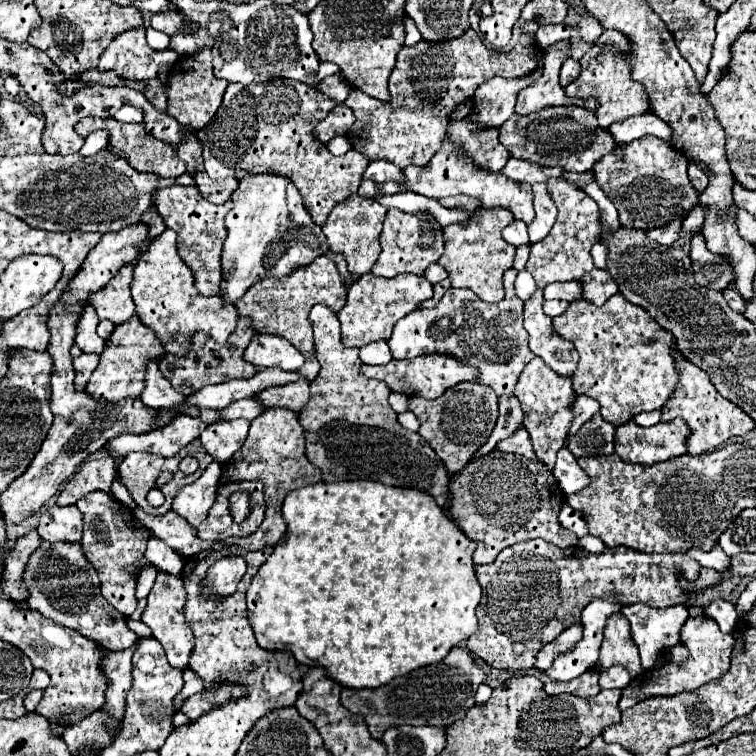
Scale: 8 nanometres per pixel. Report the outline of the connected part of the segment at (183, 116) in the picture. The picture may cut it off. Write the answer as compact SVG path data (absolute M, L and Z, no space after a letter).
M204 46L194 54L184 54L176 60L168 72L168 108L166 114L176 118L180 124L190 124L194 130L204 128L222 104L222 96L228 82L218 80L212 72L212 50Z

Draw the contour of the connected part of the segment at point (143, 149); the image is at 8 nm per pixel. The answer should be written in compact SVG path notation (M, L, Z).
M84 118L76 130L80 132L80 136L88 136L90 132L98 130L98 128L106 128L110 132L110 138L108 138L108 144L112 146L114 154L122 154L130 160L130 164L138 170L138 172L152 172L152 174L158 174L160 178L176 178L180 174L186 172L186 164L176 156L174 152L174 146L166 144L166 142L160 142L160 140L154 140L154 136L150 136L142 124L124 124L124 122L118 122L114 118Z

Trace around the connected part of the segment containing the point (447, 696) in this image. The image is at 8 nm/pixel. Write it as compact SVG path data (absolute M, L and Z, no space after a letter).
M452 648L444 660L418 668L406 676L398 676L380 688L342 688L340 700L352 714L362 714L370 734L380 740L382 732L390 726L410 724L446 728L456 720L462 720L466 712L476 704L476 688L480 686L480 682L484 682L484 678L484 670L474 664L468 652L464 652L462 648Z

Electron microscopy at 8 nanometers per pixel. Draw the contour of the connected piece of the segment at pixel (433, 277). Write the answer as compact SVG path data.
M432 264L432 266L424 272L424 276L426 276L426 280L428 280L428 282L436 284L436 282L440 282L440 280L444 280L444 278L446 278L446 272L444 272L444 268L442 268L440 264Z

